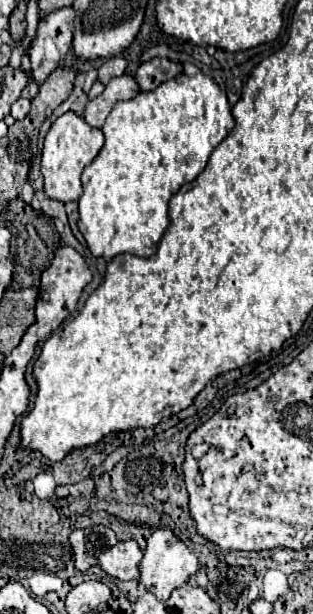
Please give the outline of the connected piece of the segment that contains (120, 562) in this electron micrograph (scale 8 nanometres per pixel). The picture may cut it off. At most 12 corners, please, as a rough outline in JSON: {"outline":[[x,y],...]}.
{"outline":[[121,541],[99,557],[115,579],[139,579],[143,551],[137,541]]}

